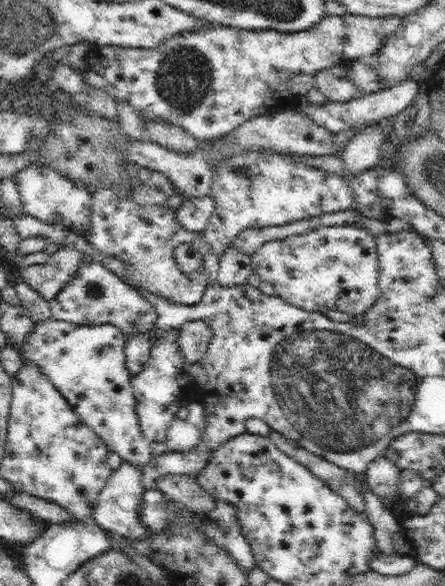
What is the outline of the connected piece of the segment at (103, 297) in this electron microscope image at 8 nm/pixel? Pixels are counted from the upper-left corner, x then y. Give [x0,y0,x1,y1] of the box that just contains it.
[49,256,157,337]

